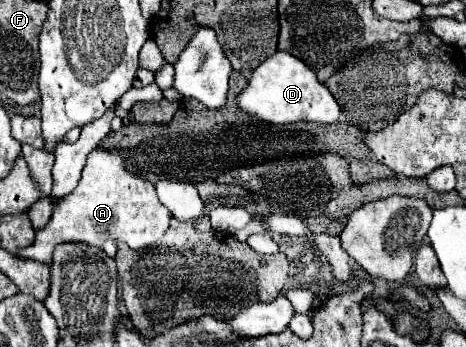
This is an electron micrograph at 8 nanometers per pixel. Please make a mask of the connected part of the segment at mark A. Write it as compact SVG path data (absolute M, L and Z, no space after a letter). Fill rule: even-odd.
M96 148L88 156L78 186L68 196L58 200L50 216L50 222L44 228L36 230L36 238L30 244L30 248L20 250L16 256L52 264L54 248L62 242L84 242L94 248L102 248L102 244L108 238L124 242L132 250L142 250L154 244L158 238L162 238L168 226L170 226L170 212L156 198L154 186L146 182L144 188L144 180L136 178L126 170L120 152Z

